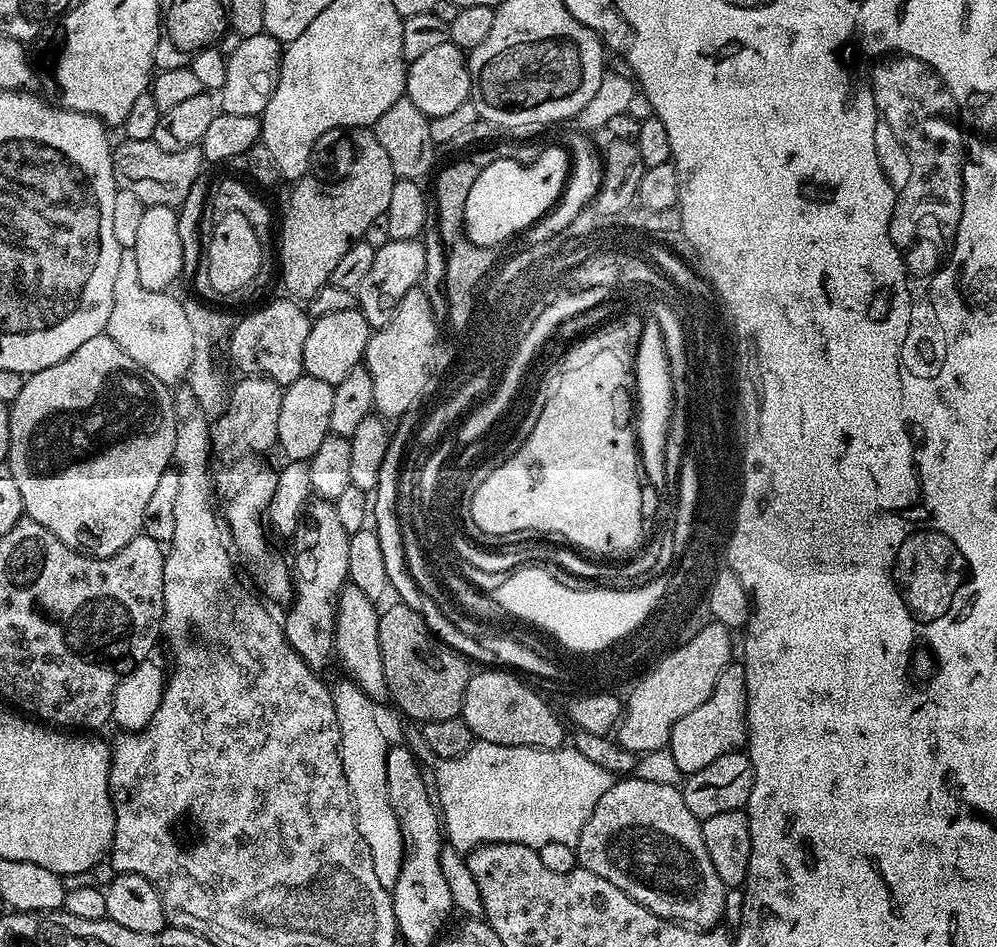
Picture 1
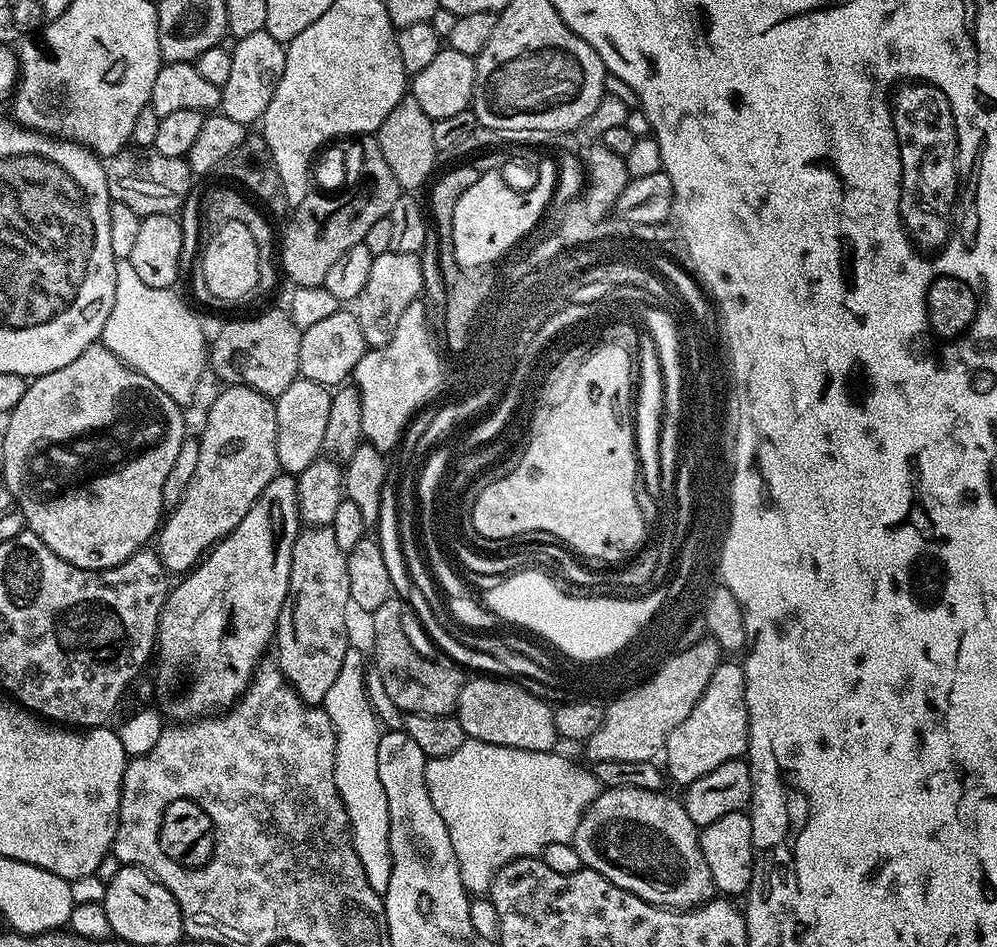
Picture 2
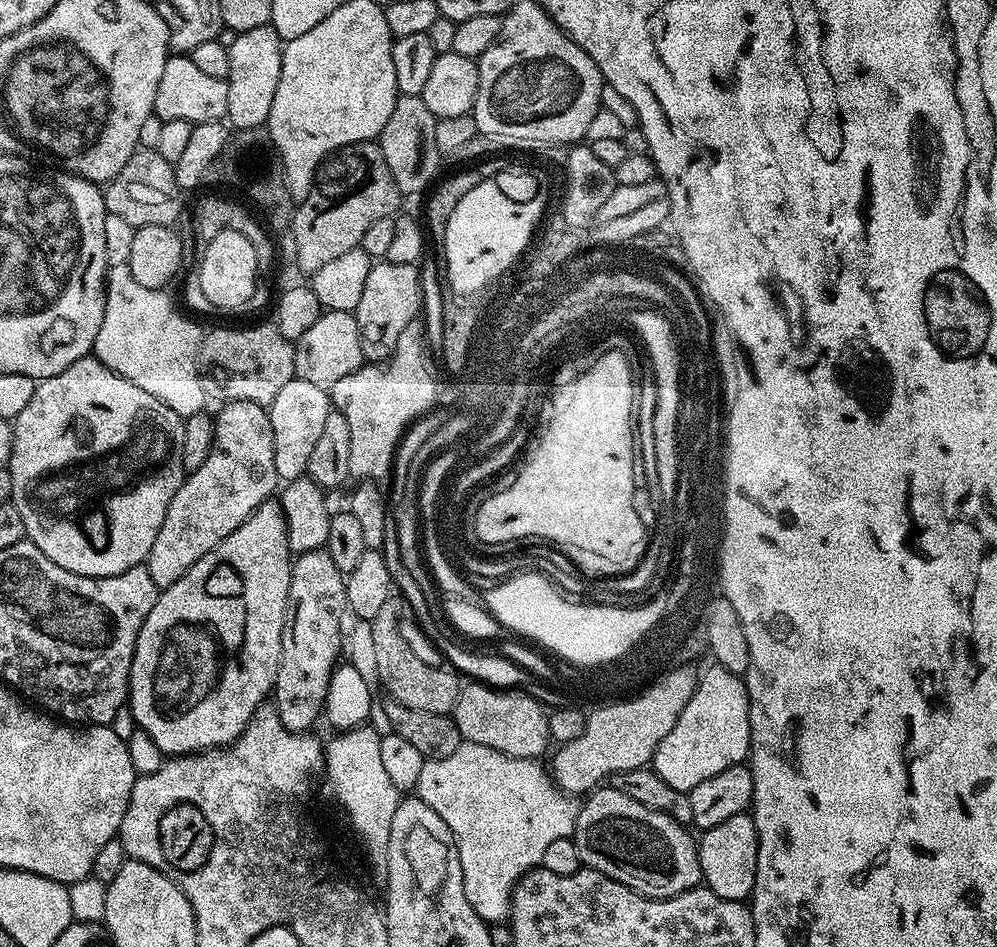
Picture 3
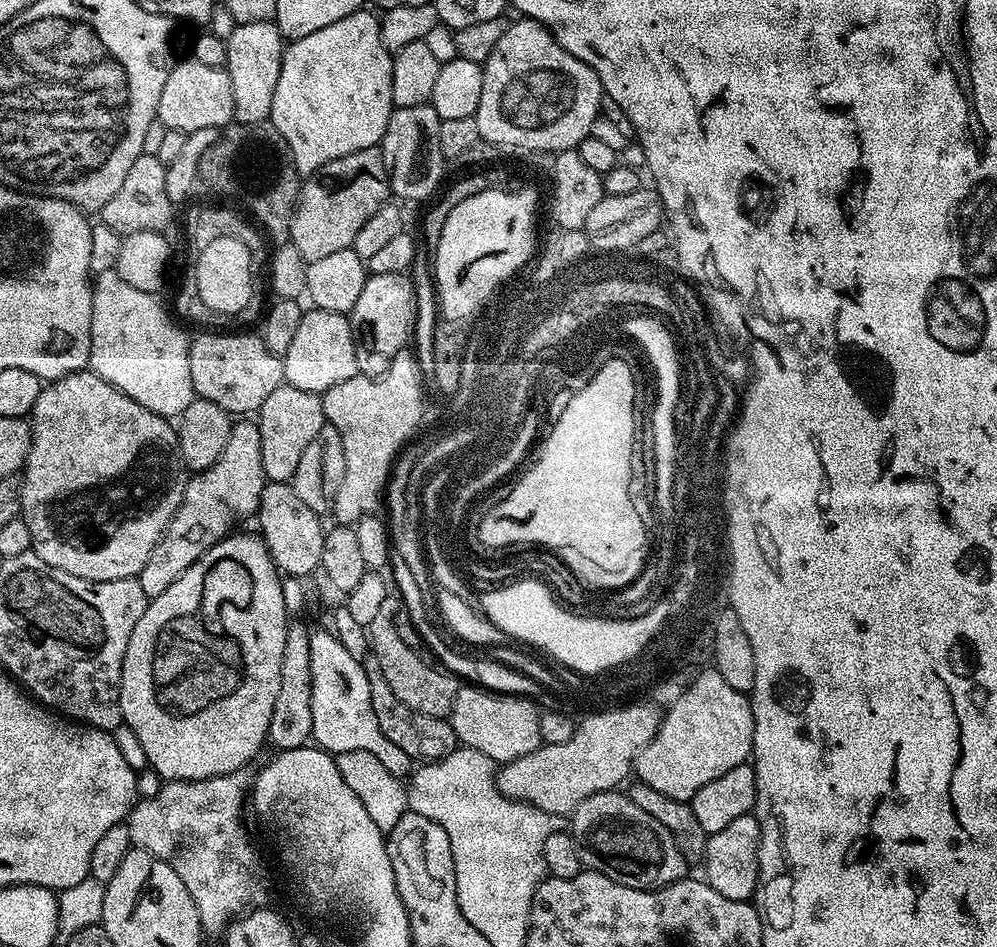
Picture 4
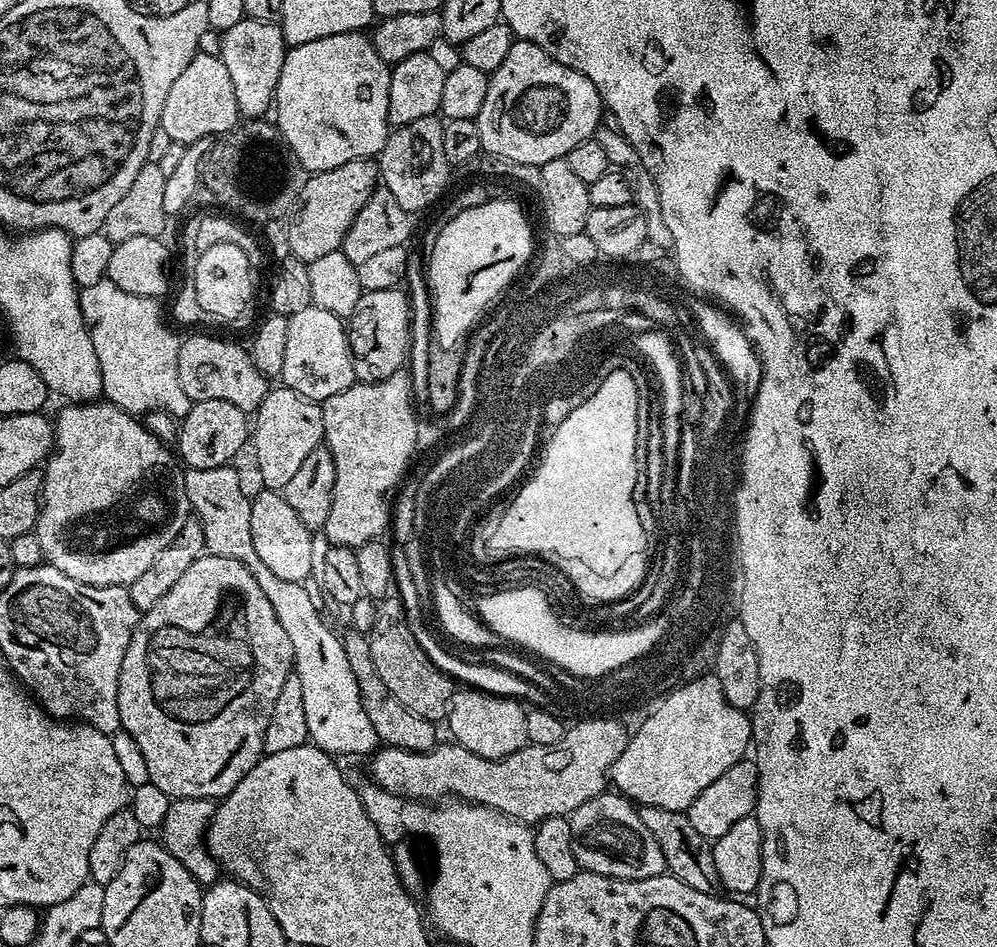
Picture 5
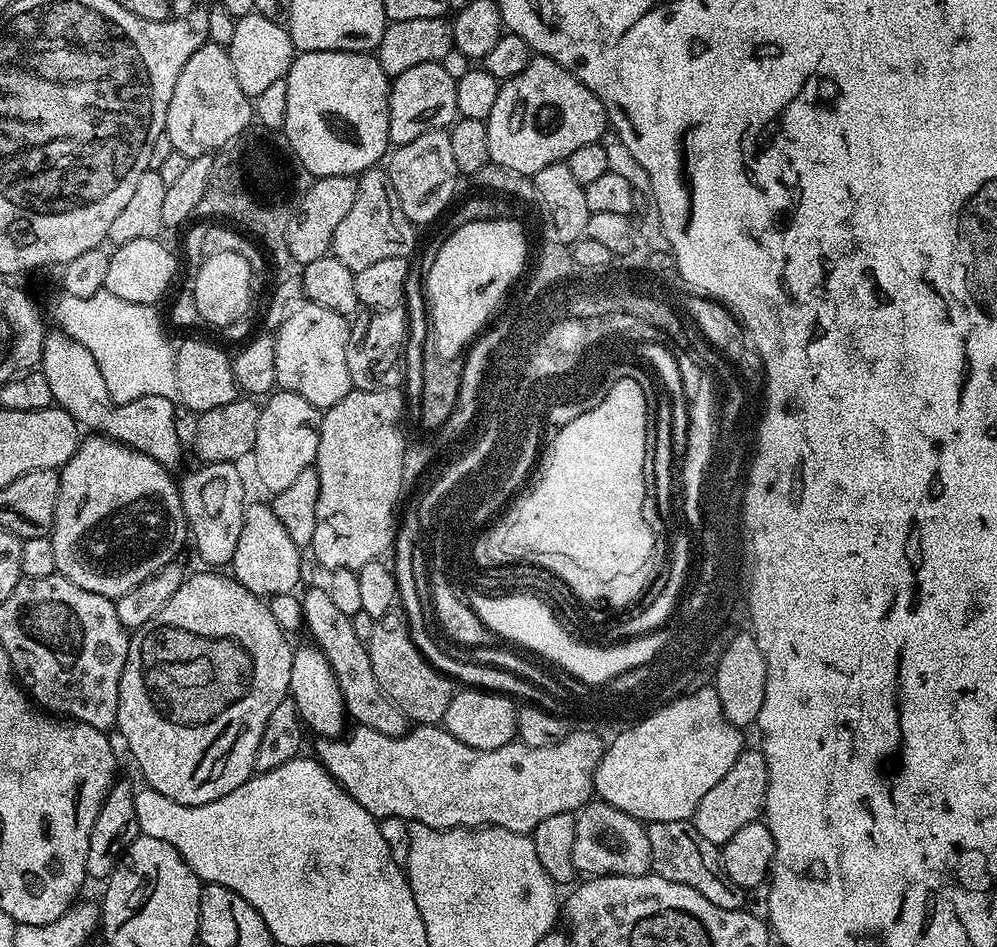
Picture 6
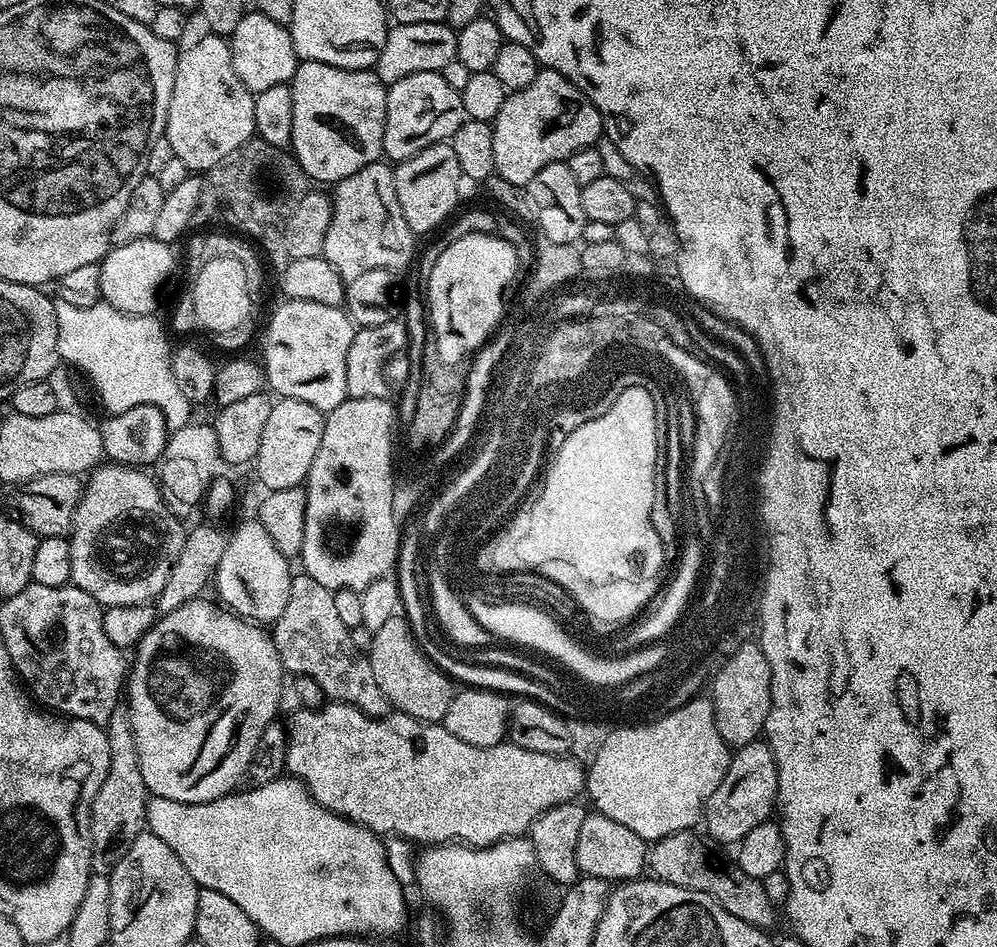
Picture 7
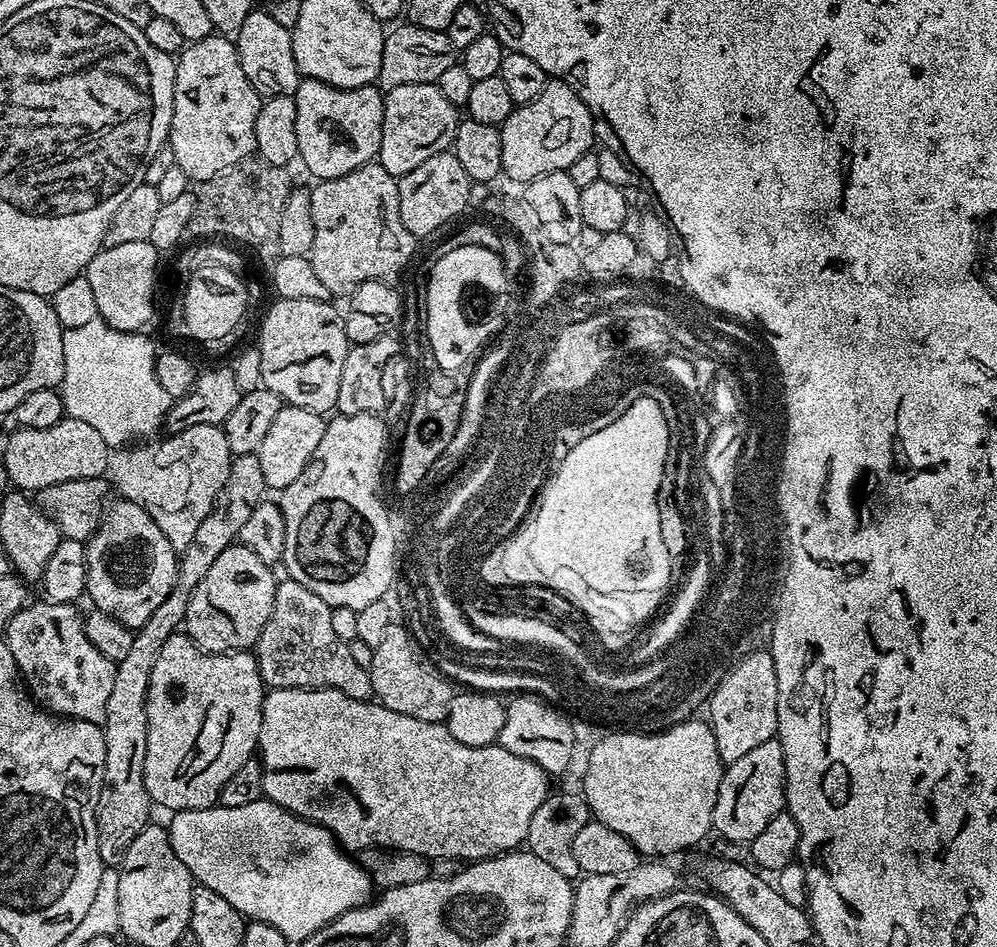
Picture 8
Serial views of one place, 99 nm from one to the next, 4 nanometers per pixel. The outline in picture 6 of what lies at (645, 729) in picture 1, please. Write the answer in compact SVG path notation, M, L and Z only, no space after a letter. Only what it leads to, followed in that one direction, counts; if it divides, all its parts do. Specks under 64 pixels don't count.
M421 724L405 732L403 736L378 734L378 730L370 730L369 728L361 728L359 726L353 727L353 729L352 733L349 731L343 738L328 738L321 743L324 745L320 748L318 759L320 763L324 765L327 772L329 772L329 774L332 775L371 816L377 818L396 816L399 820L405 822L417 820L431 828L443 829L491 826L493 828L505 828L511 832L530 834L538 826L538 822L542 822L545 818L550 818L550 814L562 814L563 812L575 813L593 799L594 785L592 779L594 778L596 767L606 747L605 741L592 730L569 731L562 738L562 742L554 742L554 746L526 746L519 742L513 742L506 746L498 746L498 750L478 750L474 746L466 746L466 742L458 742L458 738L454 738L445 728L435 724Z

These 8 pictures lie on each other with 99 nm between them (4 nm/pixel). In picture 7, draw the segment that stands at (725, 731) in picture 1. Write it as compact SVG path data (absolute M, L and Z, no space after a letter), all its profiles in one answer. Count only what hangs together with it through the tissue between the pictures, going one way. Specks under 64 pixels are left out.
M693 698L686 701L680 708L673 710L673 712L666 714L660 720L656 720L651 724L640 725L637 728L631 727L628 730L609 734L586 768L586 796L592 799L593 805L591 804L591 807L595 811L600 812L606 818L614 818L614 822L622 822L622 826L634 830L634 834L638 834L638 838L642 838L645 842L661 840L678 830L695 829L701 823L702 809L708 803L710 794L714 794L714 790L718 790L718 782L722 782L722 778L728 769L730 749L728 743L722 738L722 734L718 734L716 715L714 714L714 706L711 699L700 699Z

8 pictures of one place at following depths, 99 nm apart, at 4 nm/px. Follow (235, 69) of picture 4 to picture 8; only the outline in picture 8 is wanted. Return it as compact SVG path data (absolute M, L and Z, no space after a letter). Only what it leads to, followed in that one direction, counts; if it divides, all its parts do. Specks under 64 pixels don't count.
M254 10L246 18L246 22L242 22L239 32L235 33L234 43L238 50L238 58L242 62L242 70L246 73L246 78L250 78L250 86L254 86L254 90L259 96L262 98L276 98L272 96L295 97L302 77L294 62L294 46L289 28L274 22L274 18L270 18L267 10Z

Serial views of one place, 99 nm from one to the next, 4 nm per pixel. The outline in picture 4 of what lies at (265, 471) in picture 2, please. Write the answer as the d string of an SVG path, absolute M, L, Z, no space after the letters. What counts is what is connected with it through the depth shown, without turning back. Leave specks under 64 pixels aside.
M244 418L233 423L230 438L214 466L205 472L195 473L189 479L186 490L182 494L182 502L170 518L164 537L154 546L150 558L146 558L146 566L142 566L139 582L149 600L158 598L158 594L166 594L174 582L202 554L206 554L217 542L229 535L236 516L248 516L260 507L260 499L266 483L262 462L262 438L259 423Z

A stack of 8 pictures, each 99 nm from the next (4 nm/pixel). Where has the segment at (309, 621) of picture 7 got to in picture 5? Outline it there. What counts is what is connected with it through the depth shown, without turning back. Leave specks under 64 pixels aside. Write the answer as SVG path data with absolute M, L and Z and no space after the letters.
M348 630L348 633L343 633L342 639L346 658L350 658L350 670L354 670L354 678L358 682L360 701L366 710L366 718L370 718L370 726L374 726L374 734L378 734L380 744L411 752L428 752L435 748L438 743L437 725L431 720L406 710L406 706L402 706L402 702L398 702L398 698L394 698L390 690L382 686L382 678L378 678L378 670L374 670L374 657L370 655L370 642L367 635Z

